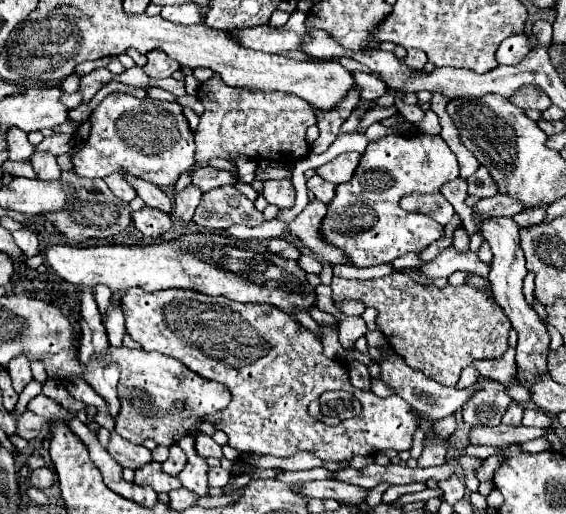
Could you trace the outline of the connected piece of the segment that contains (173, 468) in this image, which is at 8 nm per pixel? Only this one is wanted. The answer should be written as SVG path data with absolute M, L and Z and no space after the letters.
M175 443L175 445L169 447L169 459L163 461L161 467L163 467L163 471L169 473L169 475L177 475L177 473L183 469L185 463L187 463L187 461L185 461L185 453L183 453L183 449Z

